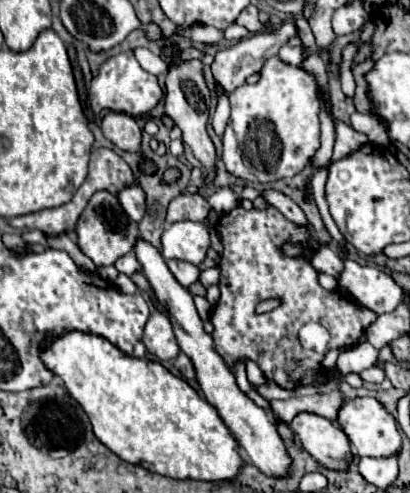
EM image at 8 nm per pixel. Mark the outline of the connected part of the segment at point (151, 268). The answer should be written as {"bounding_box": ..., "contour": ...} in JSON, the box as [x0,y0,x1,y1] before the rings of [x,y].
{"bounding_box":[135,237,291,477],"contour":[[[139,237],[137,243],[135,243],[135,253],[137,253],[137,261],[141,263],[141,269],[143,269],[145,277],[151,283],[151,289],[155,291],[157,299],[167,307],[167,313],[169,313],[169,319],[173,323],[173,331],[175,331],[175,337],[177,337],[177,343],[179,343],[181,351],[187,353],[189,359],[193,361],[193,367],[195,367],[195,373],[197,373],[197,381],[199,381],[201,391],[205,393],[205,399],[217,409],[219,417],[223,419],[227,429],[233,433],[235,441],[245,449],[245,453],[253,461],[253,465],[257,465],[269,477],[283,477],[283,475],[287,475],[291,459],[289,459],[289,455],[285,451],[285,443],[277,435],[277,429],[275,429],[275,423],[273,423],[271,415],[265,409],[257,407],[237,387],[235,375],[225,365],[221,355],[215,351],[211,335],[205,333],[205,329],[203,329],[203,321],[201,321],[195,305],[193,305],[191,293],[173,279],[167,263],[163,259],[163,255],[149,241]]]}

